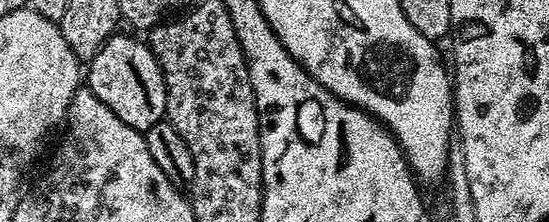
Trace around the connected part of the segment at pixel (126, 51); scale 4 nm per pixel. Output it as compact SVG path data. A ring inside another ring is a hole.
M122 31L116 32L101 47L101 51L97 51L97 55L91 58L89 68L91 70L88 73L86 70L85 73L86 88L90 89L93 95L97 95L97 99L101 99L101 103L105 103L105 107L109 107L109 111L113 111L117 119L121 119L121 123L146 131L153 127L153 123L164 120L167 112L167 84L163 78L163 69L146 40L138 41L135 37L126 37Z

